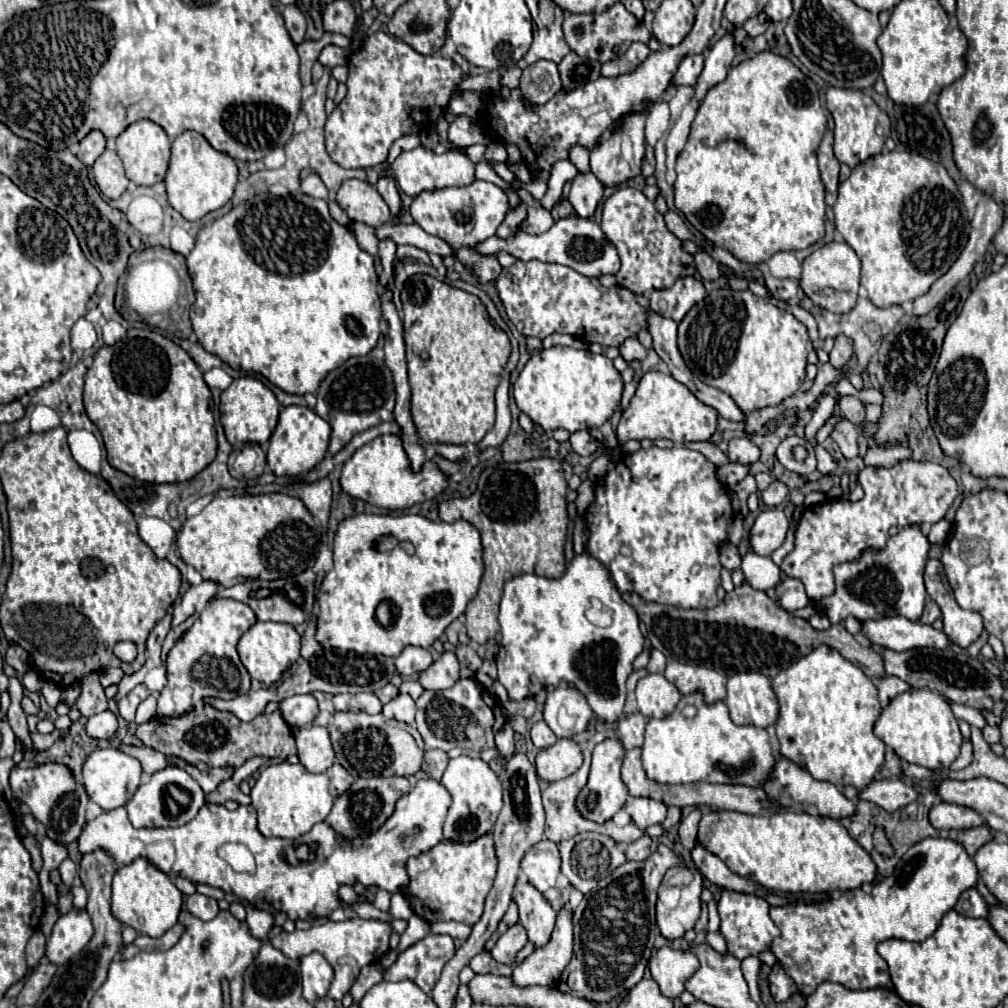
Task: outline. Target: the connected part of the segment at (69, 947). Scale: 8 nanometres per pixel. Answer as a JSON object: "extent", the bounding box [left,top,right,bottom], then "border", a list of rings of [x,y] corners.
{"extent":[45,910,91,964],"border":[[[71,910],[53,926],[51,936],[45,944],[45,958],[53,964],[65,964],[71,956],[81,952],[91,940],[91,918],[85,910]]]}

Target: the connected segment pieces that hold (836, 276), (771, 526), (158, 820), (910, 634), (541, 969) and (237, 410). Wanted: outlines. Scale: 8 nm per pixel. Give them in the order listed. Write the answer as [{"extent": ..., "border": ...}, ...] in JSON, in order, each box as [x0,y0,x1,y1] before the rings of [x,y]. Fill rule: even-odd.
[{"extent":[801,242,861,314],"border":[[[829,242],[817,248],[803,260],[803,274],[801,274],[801,288],[821,308],[827,308],[835,314],[849,312],[857,302],[859,292],[859,276],[861,276],[861,260],[857,258],[855,250],[845,242]]]},{"extent":[749,508,789,556],"border":[[[769,508],[761,512],[755,518],[749,536],[753,552],[759,556],[771,556],[771,552],[775,552],[785,542],[787,530],[789,530],[789,518],[783,510]]]},{"extent":[127,768,205,828],"border":[[[163,768],[155,772],[149,782],[141,784],[135,796],[127,802],[127,814],[133,828],[169,828],[187,824],[205,804],[205,794],[181,768]]]},{"extent":[861,616,949,652],"border":[[[903,616],[861,620],[861,634],[875,648],[905,652],[913,648],[947,648],[949,638],[933,626],[911,622]]]},{"extent":[511,910,573,988],"border":[[[561,910],[549,942],[541,948],[535,948],[523,962],[513,966],[511,974],[513,984],[521,988],[553,984],[571,960],[573,948],[571,940],[573,940],[571,912]]]},{"extent":[219,376,279,446],"border":[[[243,376],[243,378],[233,380],[231,386],[223,390],[219,410],[221,410],[221,424],[225,428],[225,436],[233,446],[247,444],[247,442],[265,444],[277,426],[279,402],[275,394],[261,380]]]}]

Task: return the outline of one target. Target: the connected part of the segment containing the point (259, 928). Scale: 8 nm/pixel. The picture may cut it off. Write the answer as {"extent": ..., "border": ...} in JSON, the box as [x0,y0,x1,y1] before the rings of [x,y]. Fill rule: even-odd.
{"extent":[247,906,275,938],"border":[[[247,906],[247,924],[249,924],[251,934],[255,938],[267,938],[271,928],[273,928],[273,924],[275,924],[275,918],[273,918],[271,912]]]}

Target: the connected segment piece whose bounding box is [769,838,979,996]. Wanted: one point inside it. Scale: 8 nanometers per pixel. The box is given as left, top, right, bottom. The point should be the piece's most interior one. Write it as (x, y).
(844, 930)

